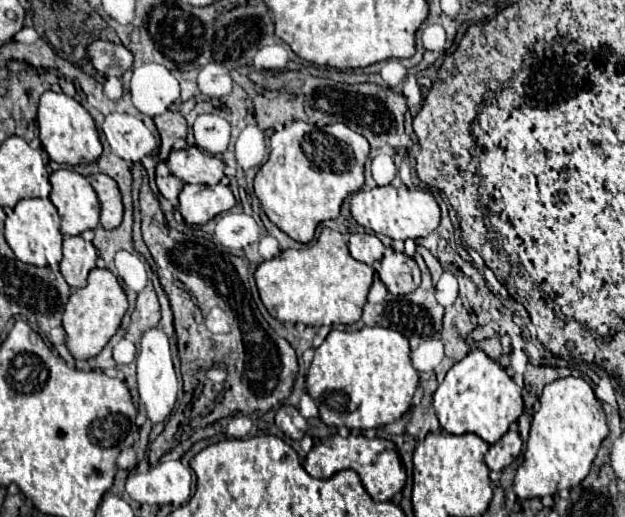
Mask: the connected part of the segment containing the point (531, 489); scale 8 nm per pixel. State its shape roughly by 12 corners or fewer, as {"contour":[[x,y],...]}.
{"contour":[[583,378],[543,388],[515,494],[579,484],[609,434]]}

